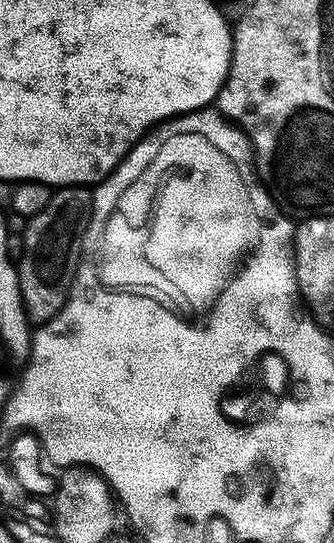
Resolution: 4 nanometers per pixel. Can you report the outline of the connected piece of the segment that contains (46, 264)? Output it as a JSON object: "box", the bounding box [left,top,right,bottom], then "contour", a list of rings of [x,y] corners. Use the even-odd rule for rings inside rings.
{"box":[19,187,93,322],"contour":[[[85,187],[58,188],[51,203],[47,203],[39,215],[29,218],[29,225],[24,232],[25,250],[19,262],[19,276],[30,322],[49,321],[59,315],[65,306],[74,288],[73,276],[77,273],[77,264],[81,261],[81,240],[88,229],[90,232],[92,219],[93,195]]]}

